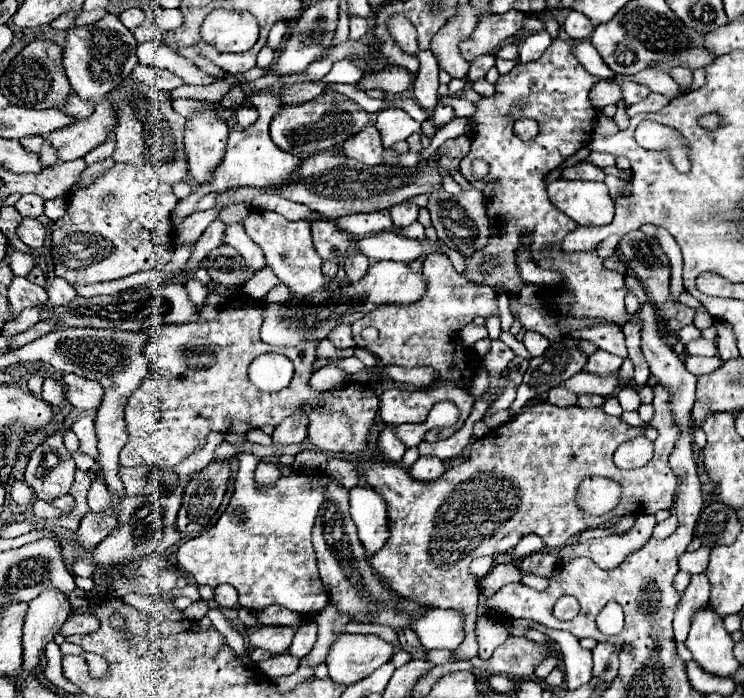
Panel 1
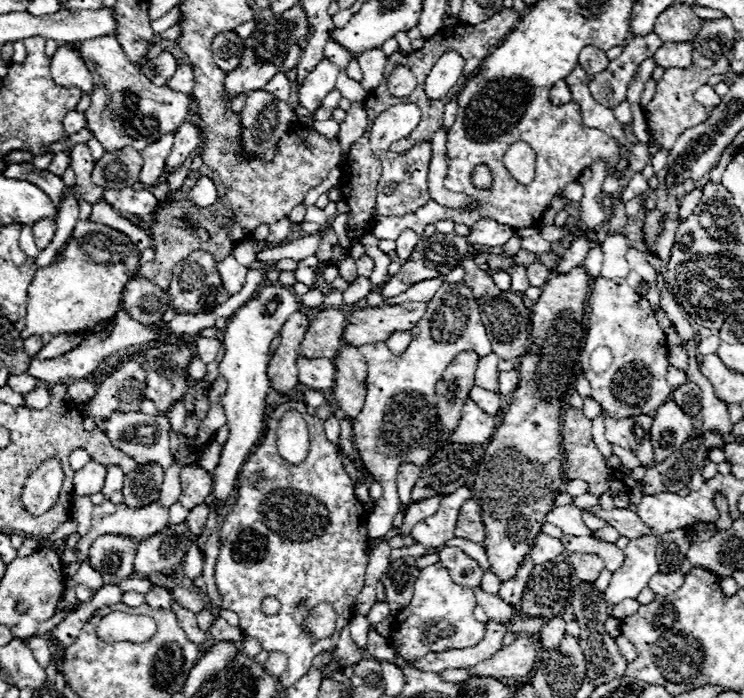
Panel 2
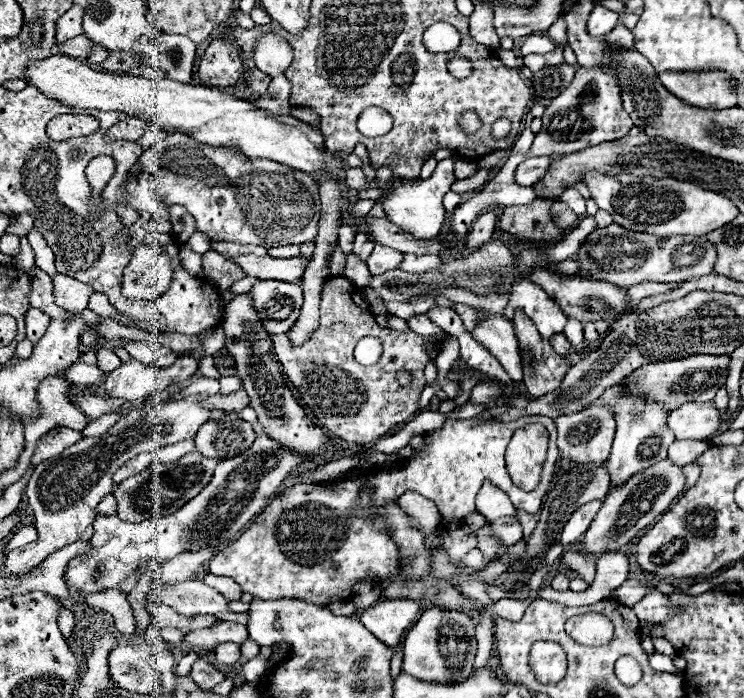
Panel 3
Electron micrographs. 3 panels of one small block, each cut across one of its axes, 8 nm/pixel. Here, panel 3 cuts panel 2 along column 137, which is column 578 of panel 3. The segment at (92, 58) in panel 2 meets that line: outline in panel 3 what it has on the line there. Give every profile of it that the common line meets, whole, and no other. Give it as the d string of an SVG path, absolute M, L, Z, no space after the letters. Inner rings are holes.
M578 68L572 84L560 92L542 116L542 130L536 134L530 148L530 156L554 156L564 152L576 152L610 140L624 138L634 122L622 108L622 92L618 78L610 68Z

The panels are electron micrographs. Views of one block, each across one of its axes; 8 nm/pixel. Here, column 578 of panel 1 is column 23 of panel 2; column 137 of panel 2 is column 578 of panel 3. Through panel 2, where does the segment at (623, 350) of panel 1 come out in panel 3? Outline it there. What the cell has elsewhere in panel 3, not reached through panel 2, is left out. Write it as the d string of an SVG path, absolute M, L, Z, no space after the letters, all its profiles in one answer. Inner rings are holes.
M610 224L606 228L596 228L588 240L580 246L580 252L576 252L574 260L578 262L578 268L582 272L588 272L594 280L604 280L610 284L616 284L620 288L630 288L640 282L684 282L690 278L706 276L712 272L716 262L716 248L710 244L704 236L674 236L668 240L660 240L656 236L648 236L644 232L628 232L626 228L620 228L618 224Z

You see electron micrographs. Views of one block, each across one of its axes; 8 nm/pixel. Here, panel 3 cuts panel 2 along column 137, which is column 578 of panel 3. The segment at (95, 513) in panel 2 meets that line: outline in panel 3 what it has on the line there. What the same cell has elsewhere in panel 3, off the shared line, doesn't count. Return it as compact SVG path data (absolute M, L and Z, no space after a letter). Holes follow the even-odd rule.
M593 500L588 502L588 504L584 504L584 506L580 506L580 508L570 516L570 520L566 522L566 526L564 526L564 530L562 530L562 544L564 544L564 546L566 546L566 544L574 544L576 540L582 538L582 534L588 530L590 522L594 520L594 516L596 516L600 510L601 504L602 501Z

